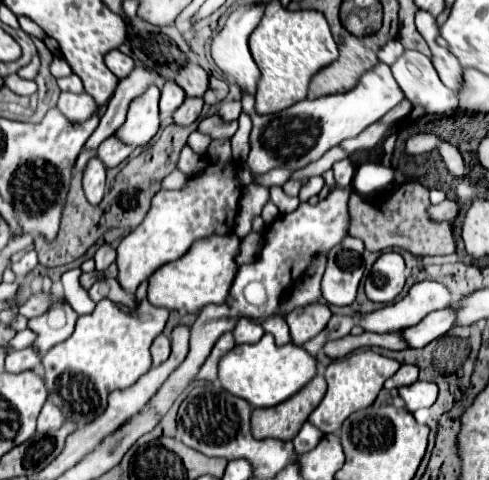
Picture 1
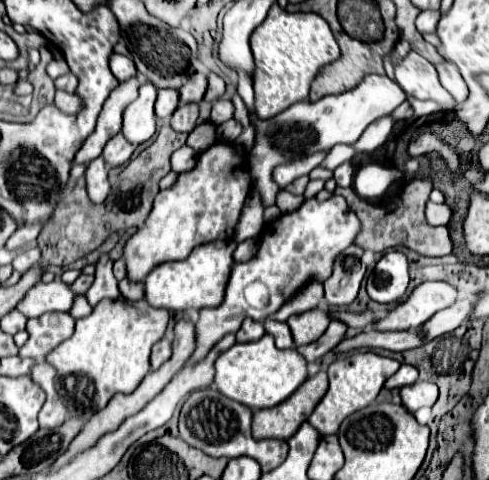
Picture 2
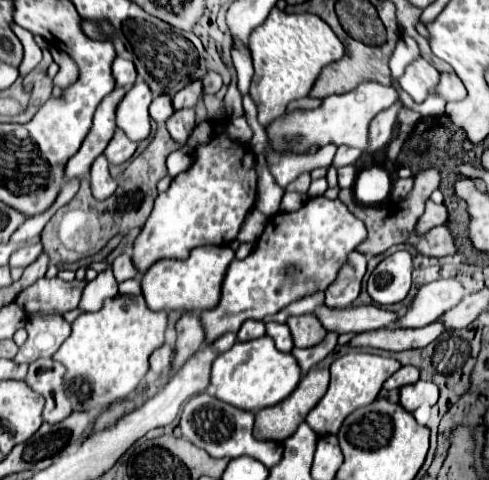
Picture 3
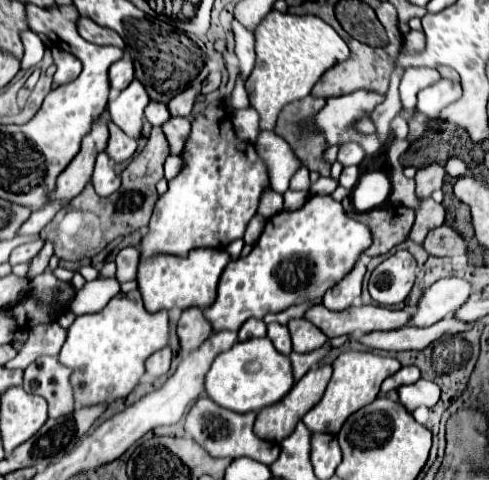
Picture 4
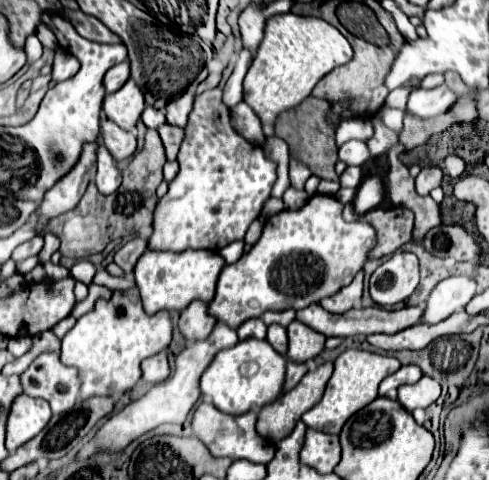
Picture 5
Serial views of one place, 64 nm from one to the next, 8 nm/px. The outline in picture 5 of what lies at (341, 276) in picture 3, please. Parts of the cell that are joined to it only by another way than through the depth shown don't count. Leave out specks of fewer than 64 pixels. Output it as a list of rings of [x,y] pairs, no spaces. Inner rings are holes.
[[[360,270],[348,286],[340,288],[340,292],[336,292],[334,296],[320,300],[320,306],[332,314],[342,314],[342,312],[354,308],[356,302],[362,298],[362,278],[364,278],[364,272]]]

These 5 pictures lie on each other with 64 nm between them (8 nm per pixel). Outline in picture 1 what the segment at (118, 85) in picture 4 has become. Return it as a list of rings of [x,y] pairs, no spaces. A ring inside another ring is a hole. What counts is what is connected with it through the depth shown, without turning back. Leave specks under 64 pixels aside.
[[[110,50],[106,56],[104,56],[104,62],[106,66],[118,76],[118,78],[126,78],[132,68],[134,68],[134,60],[126,54],[122,54],[120,50]]]

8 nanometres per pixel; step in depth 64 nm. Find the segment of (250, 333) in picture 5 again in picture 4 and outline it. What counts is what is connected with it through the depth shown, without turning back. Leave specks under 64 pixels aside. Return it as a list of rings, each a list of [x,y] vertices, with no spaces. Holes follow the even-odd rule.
[[[250,318],[246,320],[246,324],[238,330],[238,338],[240,340],[250,340],[250,338],[262,338],[266,336],[266,324],[262,320]]]

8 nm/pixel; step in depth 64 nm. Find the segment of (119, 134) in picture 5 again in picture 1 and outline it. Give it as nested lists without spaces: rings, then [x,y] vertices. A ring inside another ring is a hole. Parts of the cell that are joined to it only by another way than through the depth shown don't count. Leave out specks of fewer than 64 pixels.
[[[110,136],[106,138],[100,146],[98,146],[98,152],[96,156],[102,160],[102,164],[106,168],[114,168],[118,166],[120,162],[124,162],[132,152],[132,146],[126,146],[122,144],[122,140],[118,140],[116,136]]]

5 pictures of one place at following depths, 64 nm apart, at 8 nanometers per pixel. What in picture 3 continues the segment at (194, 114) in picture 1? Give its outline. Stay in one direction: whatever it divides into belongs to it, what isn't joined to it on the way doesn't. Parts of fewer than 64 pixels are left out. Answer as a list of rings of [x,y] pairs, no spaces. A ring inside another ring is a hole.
[[[182,108],[182,110],[174,112],[170,116],[170,120],[166,122],[166,126],[168,126],[170,136],[176,138],[176,142],[186,144],[188,136],[192,134],[192,130],[196,126],[196,112],[194,112],[194,108]]]

